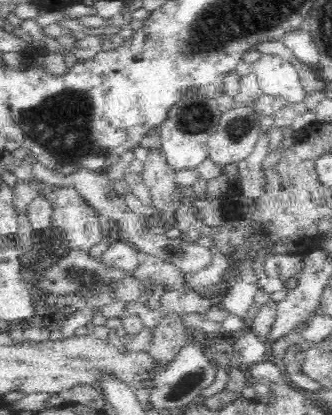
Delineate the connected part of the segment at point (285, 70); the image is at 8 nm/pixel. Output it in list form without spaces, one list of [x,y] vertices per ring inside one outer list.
[[[262,54],[261,60],[252,65],[252,72],[257,74],[259,86],[265,94],[287,98],[287,104],[299,104],[306,100],[294,62],[287,62],[276,55]]]

